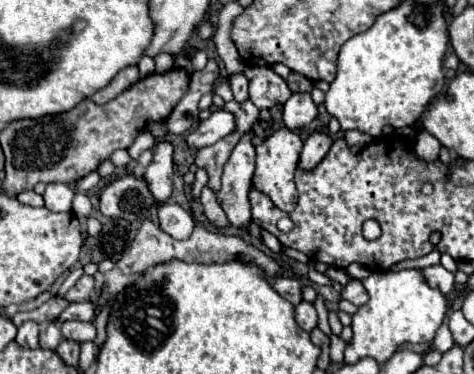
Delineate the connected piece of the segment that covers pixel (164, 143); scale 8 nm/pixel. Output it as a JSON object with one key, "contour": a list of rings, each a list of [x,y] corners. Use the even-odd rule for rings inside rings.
{"contour":[[[158,140],[154,146],[154,158],[144,172],[144,178],[150,186],[150,192],[156,200],[168,200],[172,192],[172,174],[174,174],[174,146],[168,140]]]}

